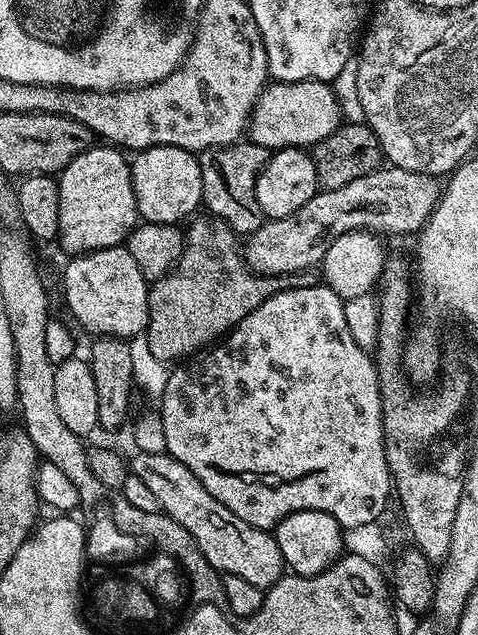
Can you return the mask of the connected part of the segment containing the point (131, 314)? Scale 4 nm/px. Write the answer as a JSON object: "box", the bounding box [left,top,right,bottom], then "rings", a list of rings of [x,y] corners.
{"box":[64,246,148,341],"rings":[[[127,246],[88,251],[67,260],[64,267],[64,303],[89,331],[89,336],[113,335],[129,341],[143,336],[148,325],[148,288],[142,269],[130,257]]]}

